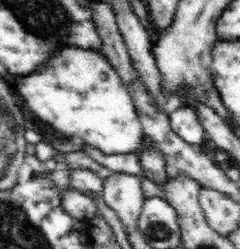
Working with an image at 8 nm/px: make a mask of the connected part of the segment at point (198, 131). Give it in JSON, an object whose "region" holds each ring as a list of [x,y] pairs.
{"region":[[[182,106],[169,114],[172,130],[180,136],[189,146],[200,150],[202,142],[206,139],[203,124],[192,107]]]}

